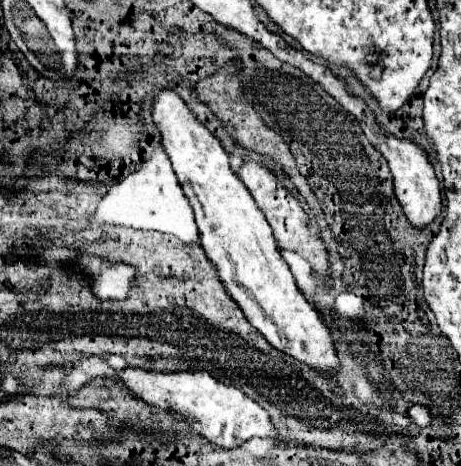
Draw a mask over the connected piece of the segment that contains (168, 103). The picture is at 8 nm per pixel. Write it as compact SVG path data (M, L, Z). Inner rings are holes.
M160 87L158 93L152 99L152 121L156 129L162 135L162 145L166 155L172 161L174 173L178 175L178 181L194 209L196 225L200 229L200 243L208 255L208 259L216 265L220 279L224 281L224 287L228 295L240 305L248 321L270 341L272 347L296 357L298 361L324 371L328 375L334 375L340 367L340 361L336 357L334 341L330 337L328 327L324 325L320 313L306 301L304 293L300 291L288 263L282 259L282 255L276 249L272 229L268 221L264 219L264 213L260 213L258 205L254 203L252 195L244 187L244 183L238 179L238 175L230 169L228 155L220 141L198 121L194 111L184 103L184 99L176 93L172 87Z

